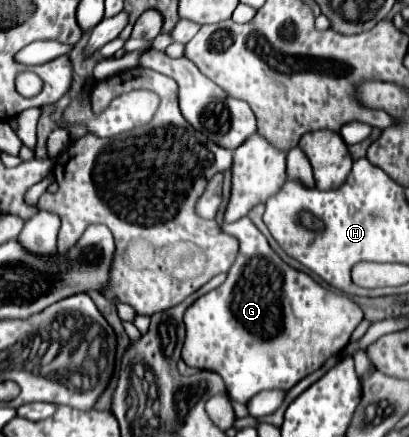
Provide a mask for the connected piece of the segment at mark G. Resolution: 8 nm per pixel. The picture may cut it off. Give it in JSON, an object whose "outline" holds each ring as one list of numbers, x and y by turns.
{"outline":[[242,217,236,223,224,223,222,231,238,239,240,251,228,273,228,279,218,289,202,295,186,309,186,343,182,349,182,359,190,367,214,369,220,373,228,385,228,395,234,401,246,405,256,393,264,389,288,391,300,379,320,369,328,357,336,355,348,345,352,331,358,327,364,315,360,307,346,295,328,291,310,275,286,265,248,217]]}

